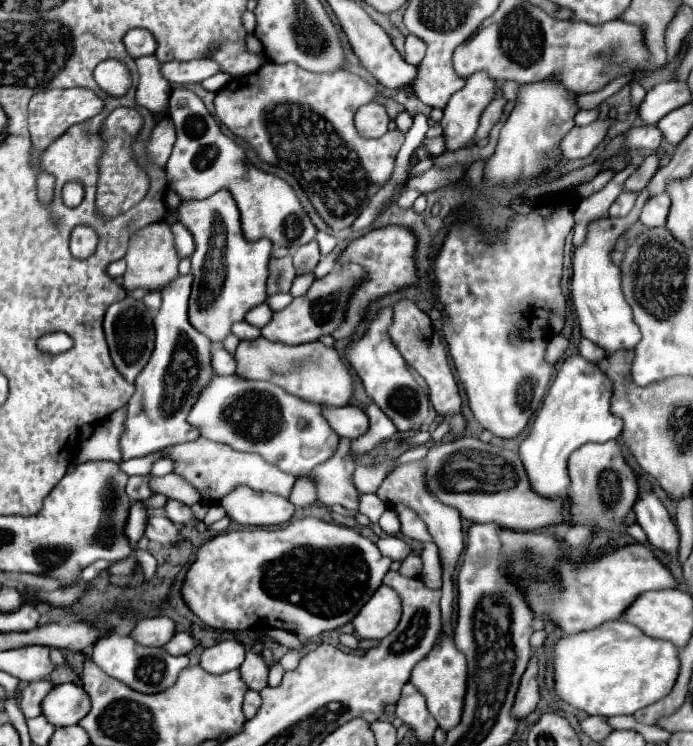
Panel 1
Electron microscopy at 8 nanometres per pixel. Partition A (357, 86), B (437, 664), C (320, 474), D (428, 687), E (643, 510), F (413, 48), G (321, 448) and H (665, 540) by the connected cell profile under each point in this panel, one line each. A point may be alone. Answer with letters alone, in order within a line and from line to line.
A
B D
C
E H
F
G

